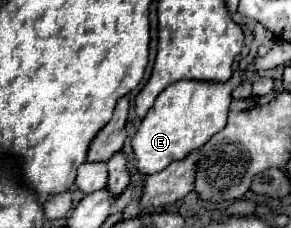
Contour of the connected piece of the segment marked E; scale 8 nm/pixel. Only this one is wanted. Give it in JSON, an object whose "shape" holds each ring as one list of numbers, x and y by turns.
{"shape":[[235,71,233,77,225,83,205,83,205,81,179,81,167,87,149,109,147,117,141,121,135,137,133,151,137,157,137,167,141,173,159,173,169,163,187,157,193,149,205,145,217,131,223,129,227,121,227,109,231,103,231,93,243,81,241,71]]}

